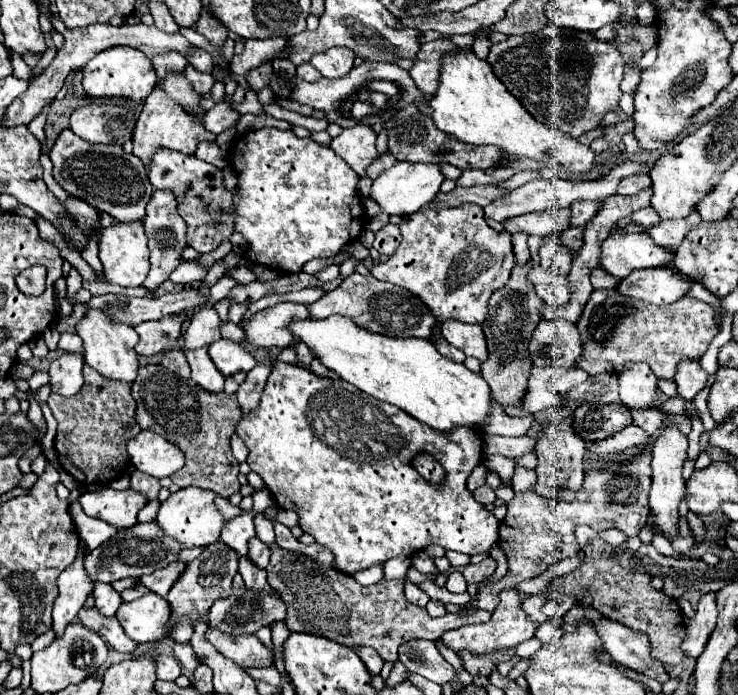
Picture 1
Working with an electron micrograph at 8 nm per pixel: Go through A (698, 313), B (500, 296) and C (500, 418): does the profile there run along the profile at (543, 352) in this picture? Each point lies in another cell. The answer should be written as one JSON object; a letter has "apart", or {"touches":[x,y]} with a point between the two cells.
{"A":{"touches":[581,344]},"B":{"touches":[529,342]},"C":"apart"}

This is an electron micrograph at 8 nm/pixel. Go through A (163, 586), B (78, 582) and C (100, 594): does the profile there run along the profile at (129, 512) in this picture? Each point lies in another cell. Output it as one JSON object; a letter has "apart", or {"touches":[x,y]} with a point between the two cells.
{"A":"apart","B":"apart","C":"apart"}

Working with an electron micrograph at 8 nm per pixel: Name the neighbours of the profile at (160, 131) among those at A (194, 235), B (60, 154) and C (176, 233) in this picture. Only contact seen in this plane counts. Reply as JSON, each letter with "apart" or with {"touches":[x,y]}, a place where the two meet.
{"A":{"touches":[168,149]},"B":{"touches":[140,161]},"C":"apart"}

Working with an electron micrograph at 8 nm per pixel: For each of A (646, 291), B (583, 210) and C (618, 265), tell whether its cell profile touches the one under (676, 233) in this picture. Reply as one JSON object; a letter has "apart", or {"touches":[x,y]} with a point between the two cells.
{"A":"apart","B":"apart","C":{"touches":[657,244]}}

